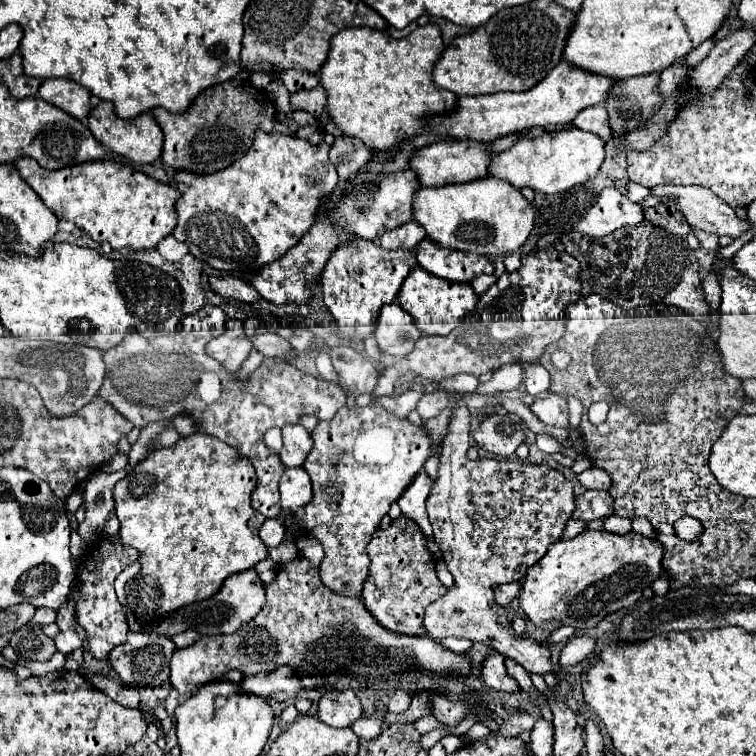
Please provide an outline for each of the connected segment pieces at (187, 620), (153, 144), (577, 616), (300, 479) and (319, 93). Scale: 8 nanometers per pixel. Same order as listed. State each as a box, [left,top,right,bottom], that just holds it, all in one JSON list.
[[125,569,265,637],[89,101,163,165],[519,529,663,633],[279,467,313,515],[291,85,327,117]]

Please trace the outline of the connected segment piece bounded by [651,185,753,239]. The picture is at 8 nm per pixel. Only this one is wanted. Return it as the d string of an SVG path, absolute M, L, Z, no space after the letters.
M657 185L651 189L653 195L657 197L671 197L677 205L677 209L685 215L685 219L689 221L691 227L695 229L701 229L701 231L709 231L709 233L715 233L715 235L729 235L733 239L741 237L743 233L751 231L753 225L749 219L739 219L735 215L735 211L725 203L721 201L715 193L711 193L711 189L705 189L705 187L677 187L677 185Z

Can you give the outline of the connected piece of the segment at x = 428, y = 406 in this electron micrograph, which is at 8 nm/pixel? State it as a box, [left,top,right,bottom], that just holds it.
[417,391,449,421]

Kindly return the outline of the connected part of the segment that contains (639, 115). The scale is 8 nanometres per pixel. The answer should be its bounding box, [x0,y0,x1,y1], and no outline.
[605,73,663,133]

